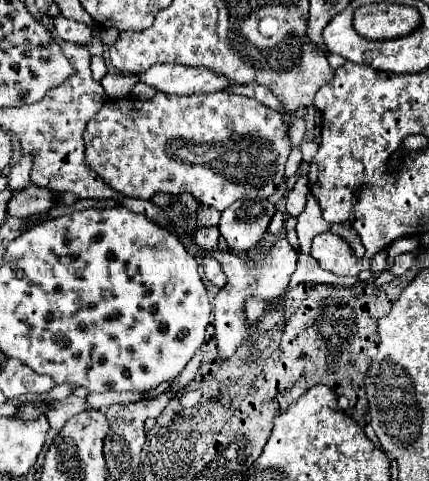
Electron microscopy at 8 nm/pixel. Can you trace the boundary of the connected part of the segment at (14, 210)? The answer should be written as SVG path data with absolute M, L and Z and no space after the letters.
M30 185L22 191L18 191L10 203L8 213L14 217L30 217L50 211L56 205L56 193L50 193L50 189L38 189L36 185Z

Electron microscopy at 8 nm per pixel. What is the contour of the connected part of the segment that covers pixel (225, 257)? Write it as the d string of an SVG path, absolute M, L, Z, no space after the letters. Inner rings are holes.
M278 237L276 243L272 245L270 253L266 255L266 259L262 263L256 263L256 267L254 265L250 267L248 259L240 259L240 257L234 257L230 253L224 253L224 251L214 251L214 253L206 253L206 255L218 259L222 263L222 269L224 269L226 277L228 277L226 287L214 299L214 327L216 327L216 337L218 337L218 363L224 363L226 359L230 359L236 353L236 349L244 343L246 337L258 337L264 331L268 331L270 327L284 321L284 313L280 309L274 309L274 307L282 301L282 293L286 291L286 287L290 283L290 277L296 269L298 255L296 255L296 251L288 243L286 237ZM248 295L268 299L270 305L272 305L260 317L260 323L256 327L258 331L250 327L250 323L246 319L246 313L244 313L244 303L246 303Z

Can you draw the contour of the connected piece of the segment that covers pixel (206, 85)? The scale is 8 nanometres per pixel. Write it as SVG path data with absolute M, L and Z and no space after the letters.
M154 65L140 75L140 81L168 95L212 93L230 87L230 81L210 73L210 69L194 69L190 65Z

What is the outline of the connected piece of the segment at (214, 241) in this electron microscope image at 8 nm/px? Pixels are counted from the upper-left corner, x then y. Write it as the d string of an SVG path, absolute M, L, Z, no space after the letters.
M200 227L196 233L194 233L194 243L200 247L200 249L218 249L218 227Z

